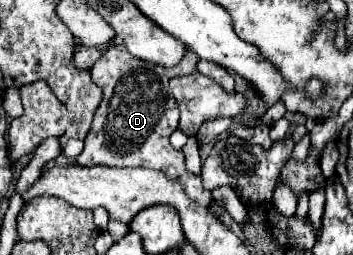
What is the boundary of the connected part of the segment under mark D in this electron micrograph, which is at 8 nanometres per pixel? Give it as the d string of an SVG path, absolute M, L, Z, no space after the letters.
M117 43L113 45L91 69L95 85L103 89L103 101L95 111L91 129L85 137L85 147L81 155L75 157L75 165L107 165L107 167L143 167L163 171L169 179L179 181L185 195L197 201L199 205L211 203L211 193L201 187L197 177L185 171L185 157L181 151L173 149L169 143L171 133L179 123L179 109L169 91L169 79L189 75L197 69L199 57L187 51L183 61L177 67L165 69L161 65L145 63L129 55L127 47Z

